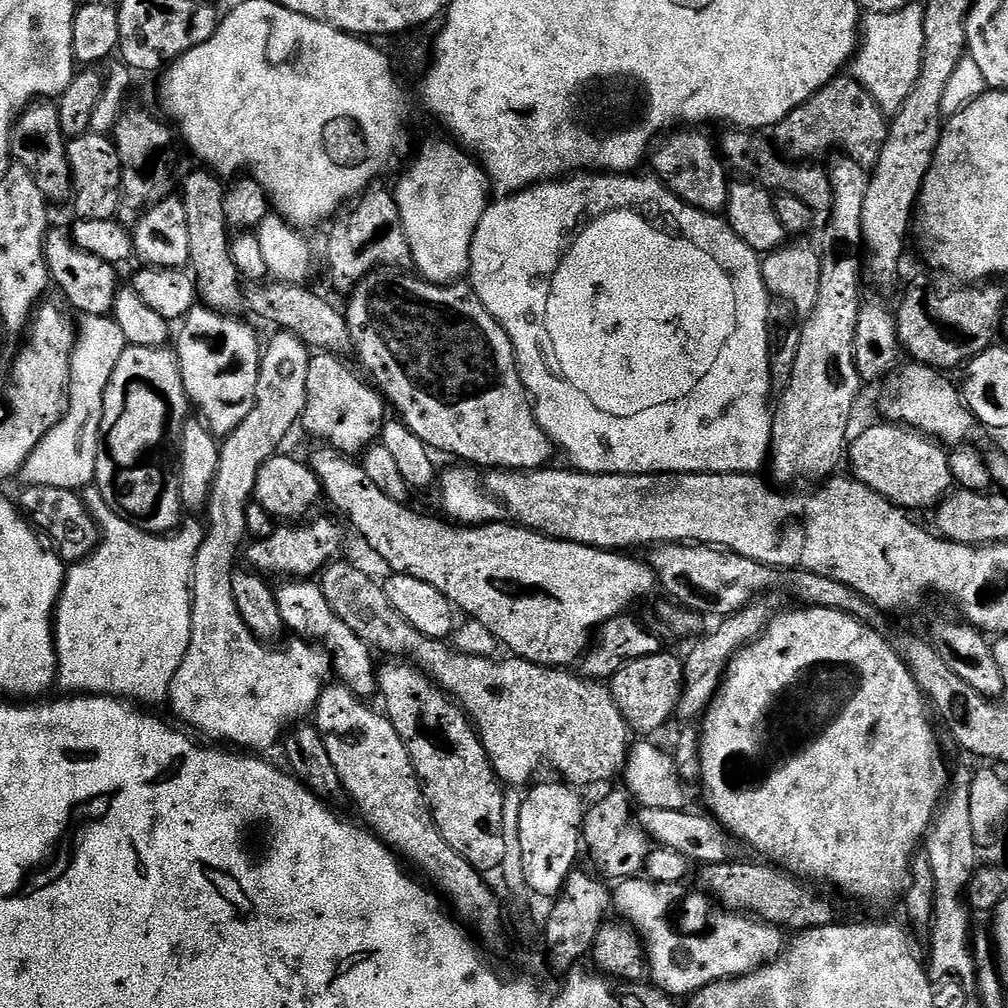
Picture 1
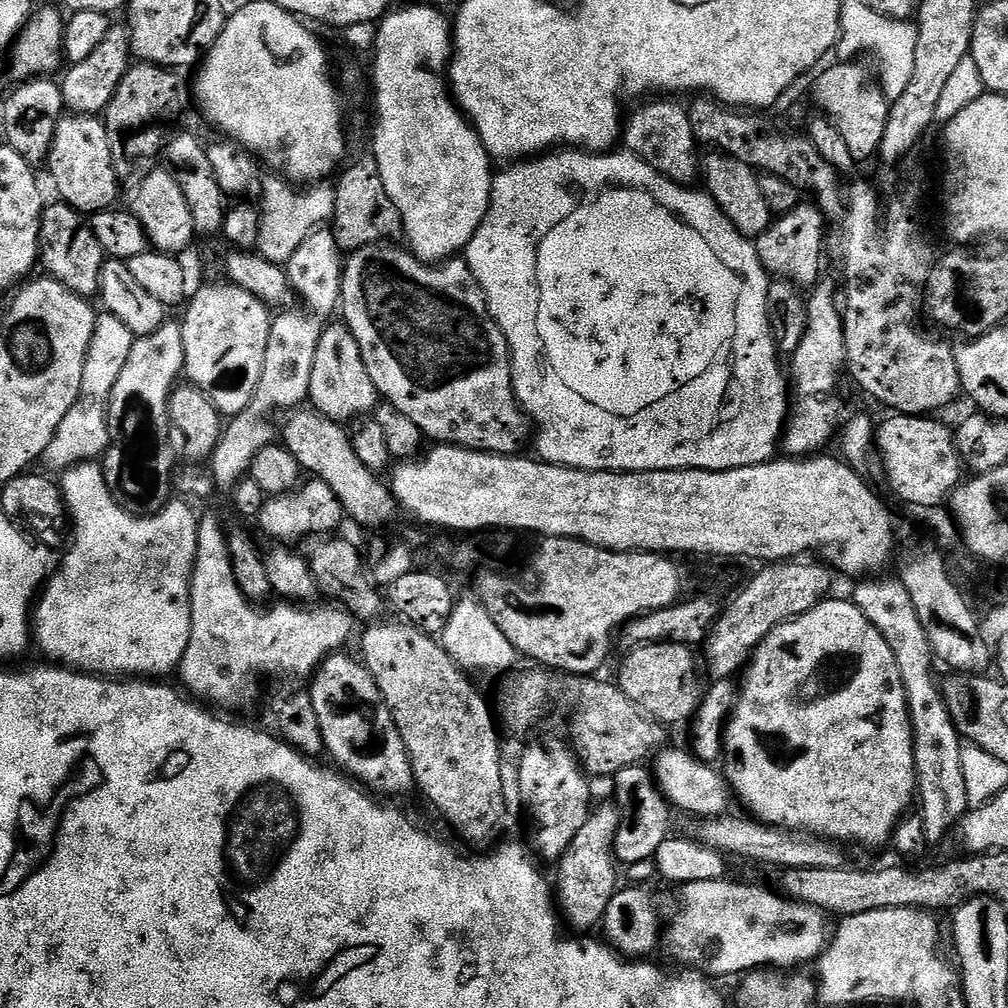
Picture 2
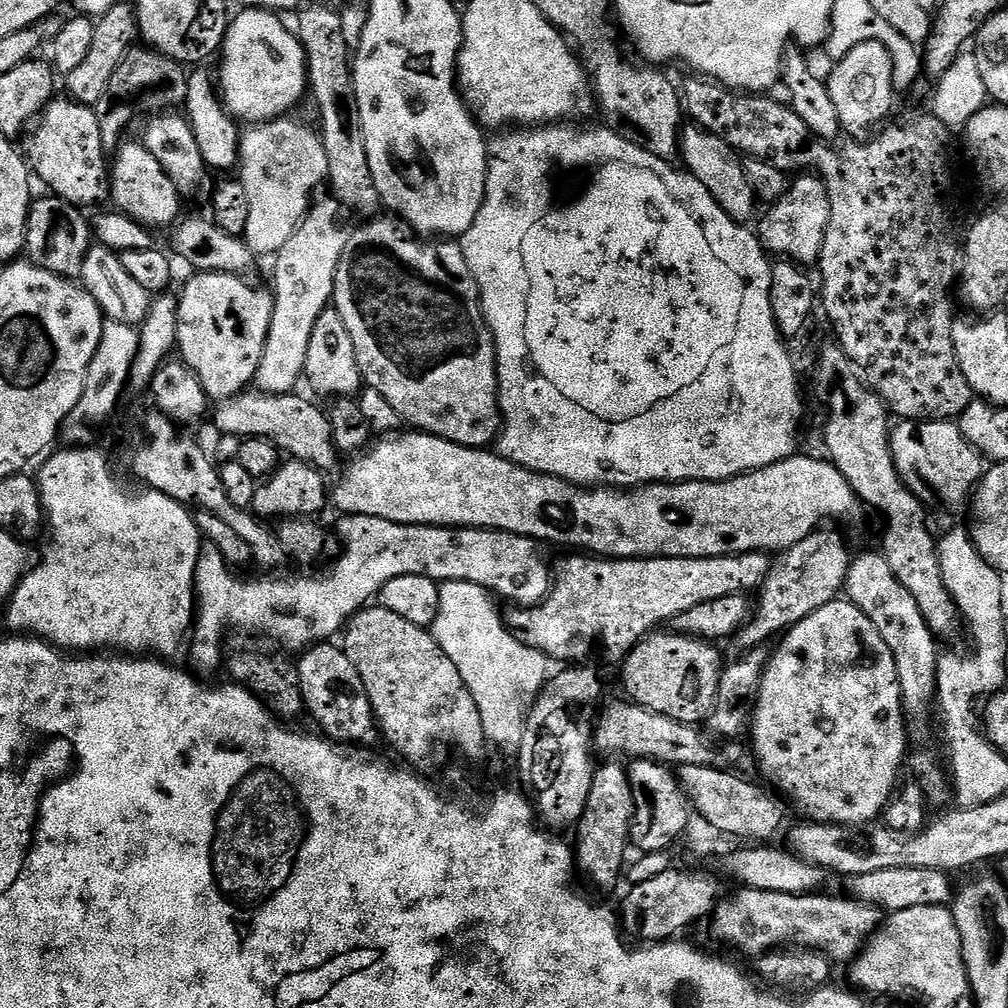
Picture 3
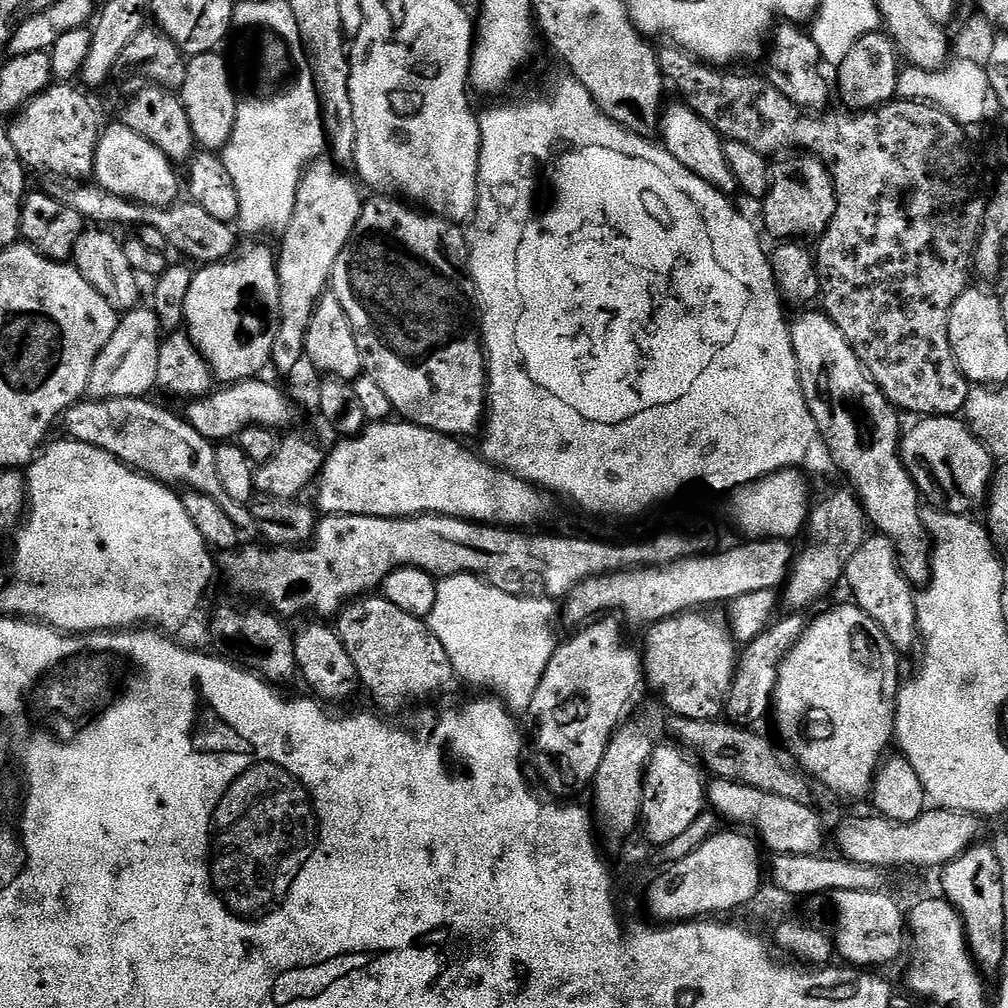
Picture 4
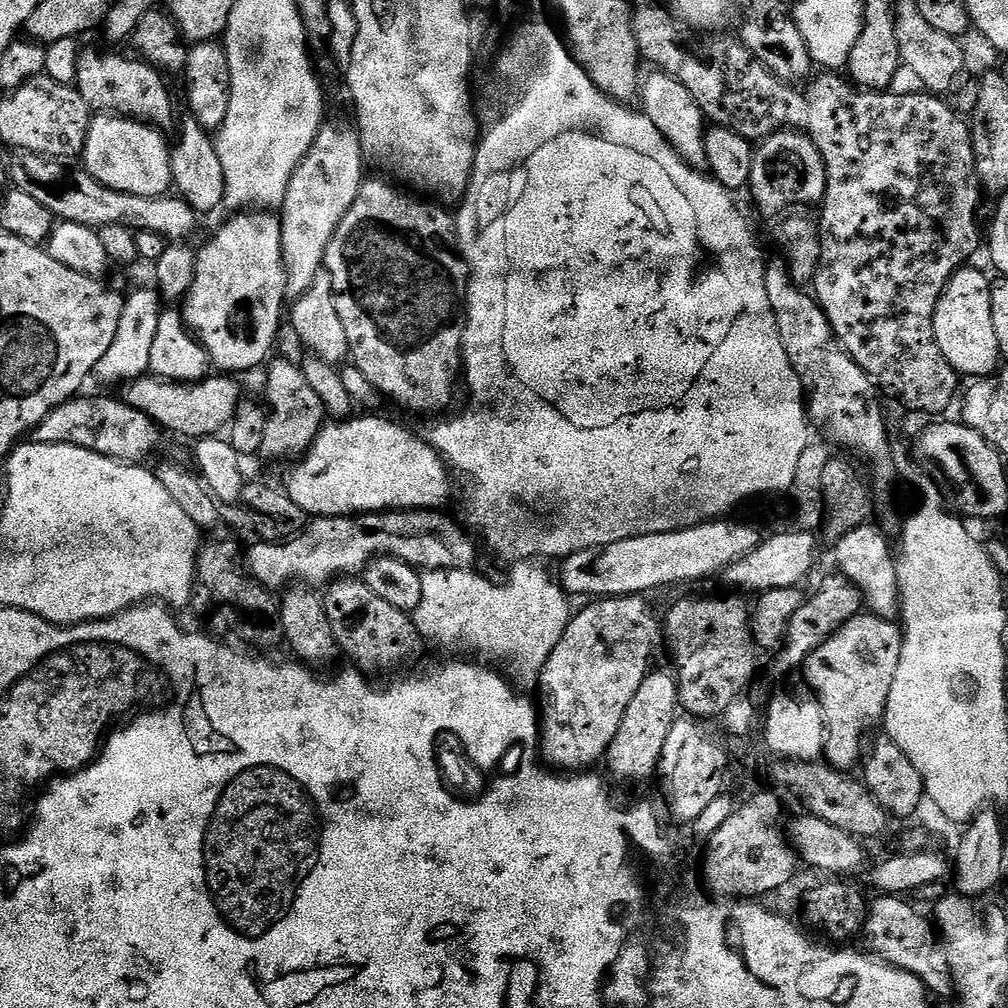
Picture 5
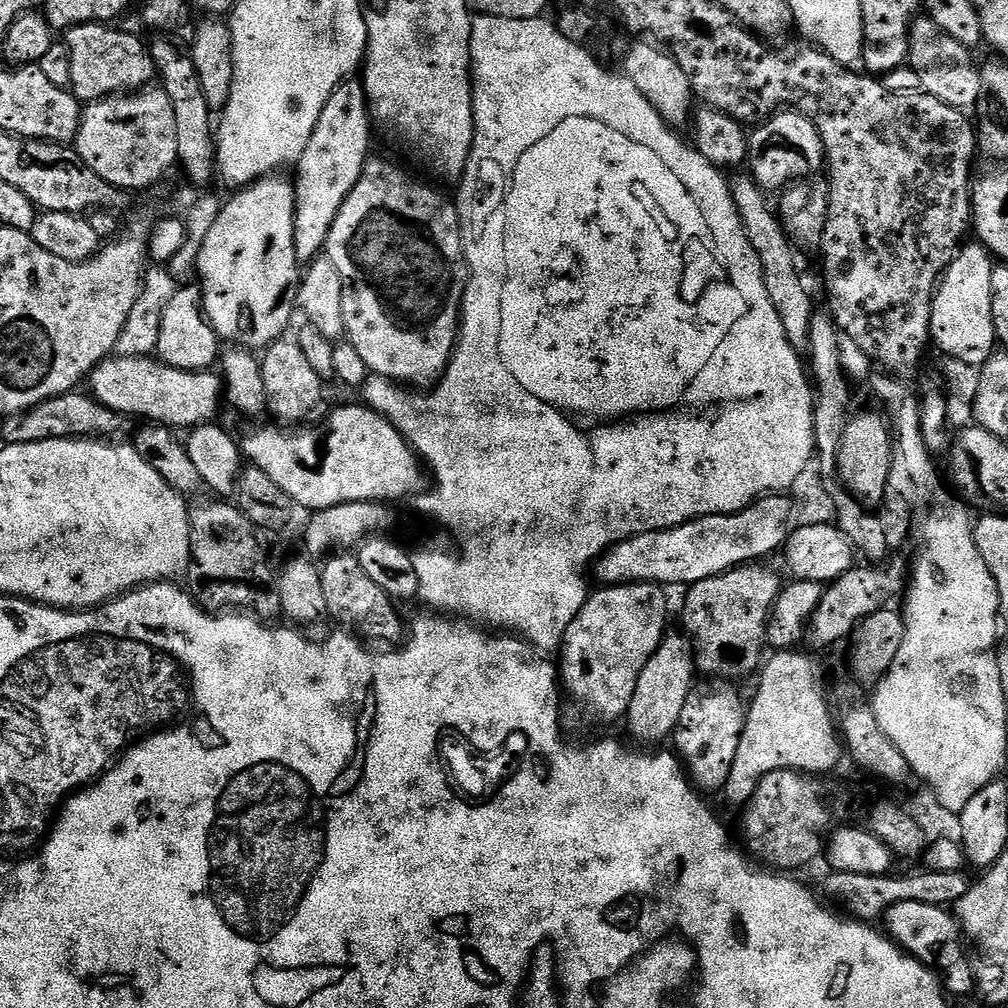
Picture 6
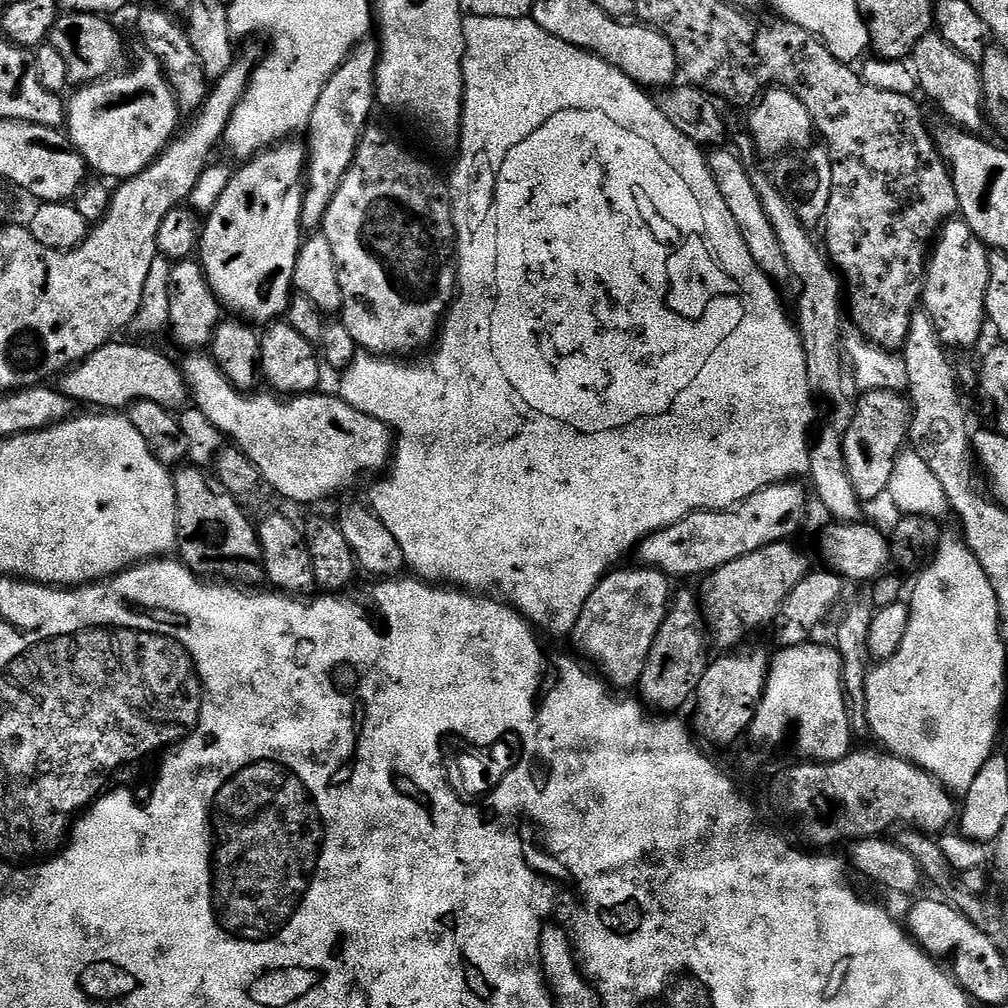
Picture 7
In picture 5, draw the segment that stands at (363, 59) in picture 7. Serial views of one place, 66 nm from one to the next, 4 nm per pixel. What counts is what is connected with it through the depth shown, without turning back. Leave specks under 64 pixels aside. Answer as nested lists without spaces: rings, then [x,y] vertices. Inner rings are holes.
[[[325,119],[309,152],[305,154],[304,160],[297,166],[296,172],[291,178],[286,201],[279,213],[284,273],[288,276],[287,291],[291,295],[293,292],[293,297],[299,298],[303,292],[310,290],[314,278],[324,268],[324,259],[328,253],[330,242],[334,238],[338,226],[346,218],[350,206],[354,206],[360,188],[364,185],[366,179],[364,164],[366,165],[364,147],[360,145],[360,134],[355,123],[351,119]]]

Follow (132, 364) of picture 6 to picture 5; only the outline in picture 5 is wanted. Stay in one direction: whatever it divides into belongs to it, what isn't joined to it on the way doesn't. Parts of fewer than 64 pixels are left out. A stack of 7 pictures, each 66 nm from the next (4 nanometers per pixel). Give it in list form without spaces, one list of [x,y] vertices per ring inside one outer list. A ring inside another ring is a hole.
[[[216,374],[197,384],[182,384],[180,381],[159,380],[153,376],[143,376],[127,385],[124,400],[127,404],[145,413],[163,429],[170,428],[182,436],[192,436],[193,441],[206,436],[220,436],[227,429],[243,394],[233,377]]]

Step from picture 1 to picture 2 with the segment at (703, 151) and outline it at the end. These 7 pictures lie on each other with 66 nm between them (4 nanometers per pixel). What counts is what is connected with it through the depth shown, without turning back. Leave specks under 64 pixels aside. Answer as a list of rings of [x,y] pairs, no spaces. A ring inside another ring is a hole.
[[[656,98],[653,104],[644,104],[632,117],[627,117],[622,128],[622,144],[627,151],[646,162],[658,174],[675,184],[695,185],[702,176],[702,160],[696,157],[698,141],[690,126],[688,108],[675,104],[672,98]]]

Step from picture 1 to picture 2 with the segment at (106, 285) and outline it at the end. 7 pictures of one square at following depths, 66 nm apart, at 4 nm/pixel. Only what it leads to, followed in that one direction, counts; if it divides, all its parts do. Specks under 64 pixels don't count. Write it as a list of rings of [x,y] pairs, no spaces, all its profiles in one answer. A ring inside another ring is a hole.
[[[63,202],[49,203],[40,223],[40,266],[51,279],[66,286],[72,293],[92,298],[100,291],[100,271],[106,261],[106,253],[83,215]]]

